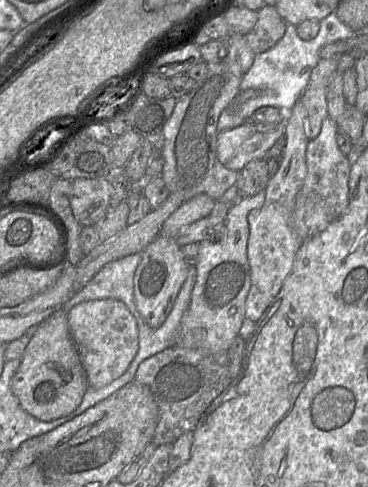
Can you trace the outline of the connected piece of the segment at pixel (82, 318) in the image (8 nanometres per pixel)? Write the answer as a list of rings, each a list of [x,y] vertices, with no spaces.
[[[84,301],[71,308],[67,318],[90,388],[99,389],[127,370],[139,349],[139,336],[137,321],[122,301]]]

